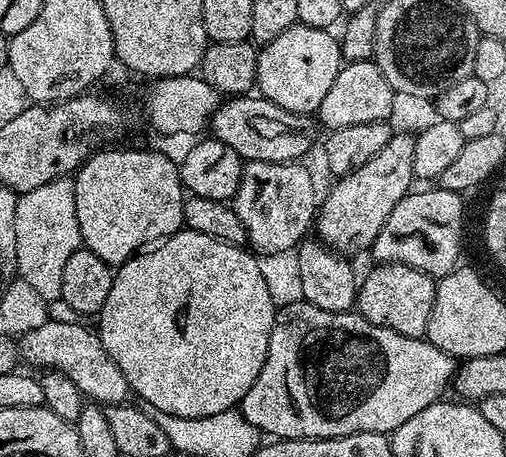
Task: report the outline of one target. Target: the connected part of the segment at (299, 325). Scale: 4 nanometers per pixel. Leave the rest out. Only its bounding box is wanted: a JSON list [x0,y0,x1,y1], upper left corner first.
[238,298,457,440]

